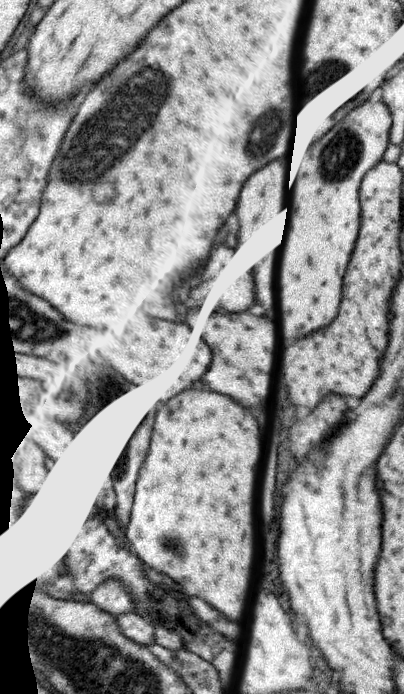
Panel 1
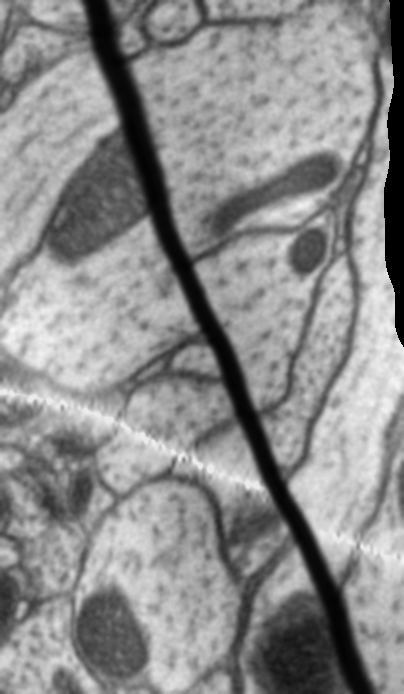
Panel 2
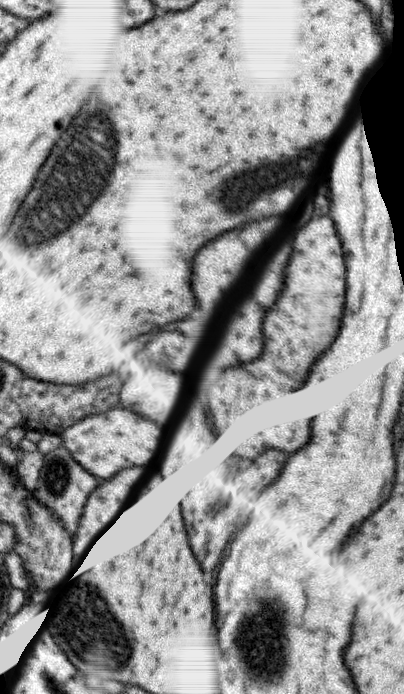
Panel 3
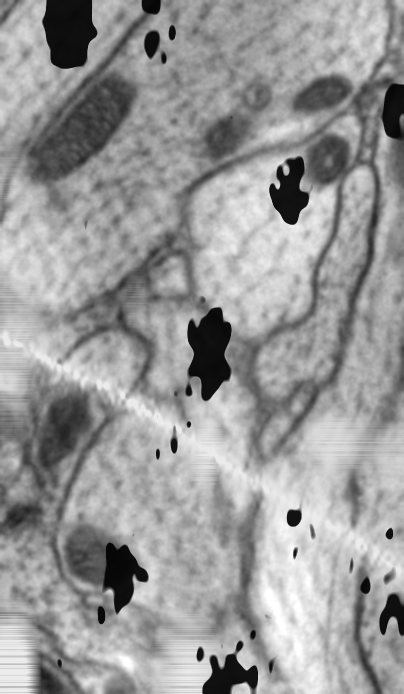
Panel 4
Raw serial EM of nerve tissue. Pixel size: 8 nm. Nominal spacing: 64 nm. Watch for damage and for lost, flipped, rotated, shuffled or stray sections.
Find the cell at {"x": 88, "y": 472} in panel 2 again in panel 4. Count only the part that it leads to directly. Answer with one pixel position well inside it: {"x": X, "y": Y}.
{"x": 66, "y": 424}

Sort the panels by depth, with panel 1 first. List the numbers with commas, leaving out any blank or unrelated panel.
1, 4, 3, 2

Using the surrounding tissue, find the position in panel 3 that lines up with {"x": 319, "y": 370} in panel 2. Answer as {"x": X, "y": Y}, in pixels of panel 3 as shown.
{"x": 301, "y": 338}

